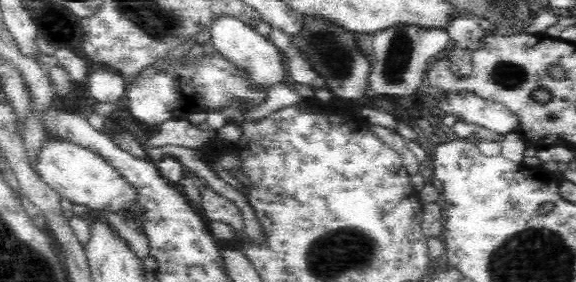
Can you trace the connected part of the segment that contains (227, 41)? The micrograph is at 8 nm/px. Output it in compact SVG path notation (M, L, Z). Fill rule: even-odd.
M219 17L209 29L213 47L222 59L234 65L250 87L258 91L269 91L275 84L288 81L285 57L282 51L266 36L261 35L255 28L247 27L232 17Z

